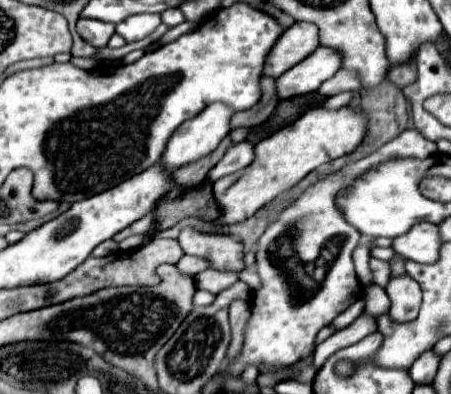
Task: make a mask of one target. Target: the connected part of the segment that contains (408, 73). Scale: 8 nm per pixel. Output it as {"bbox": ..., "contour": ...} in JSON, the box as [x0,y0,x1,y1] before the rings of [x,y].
{"bbox":[389,59,417,89],"contour":[[[411,59],[407,65],[391,67],[391,69],[389,69],[389,77],[391,77],[393,83],[399,85],[401,89],[407,87],[409,83],[413,83],[415,77],[417,77],[417,65],[415,65],[415,59]]]}

